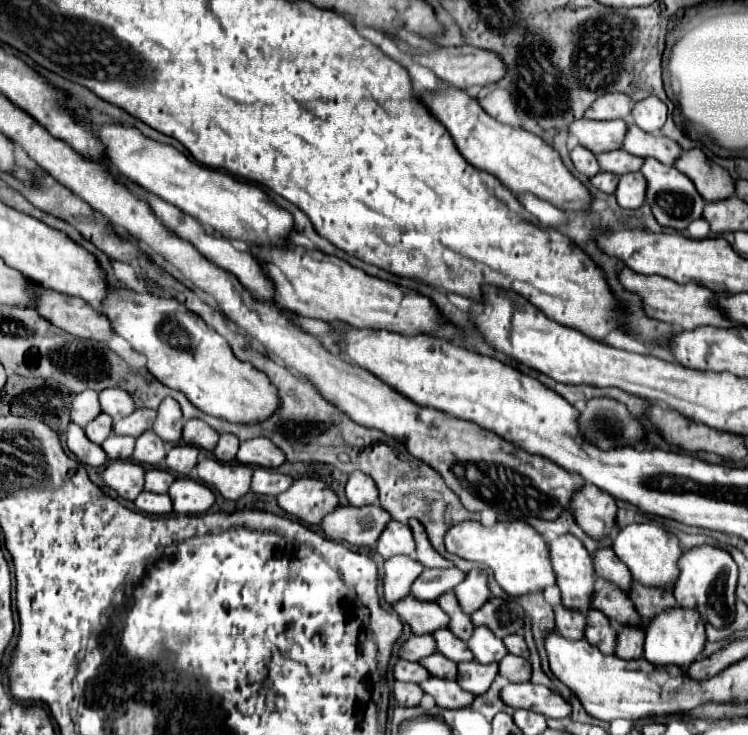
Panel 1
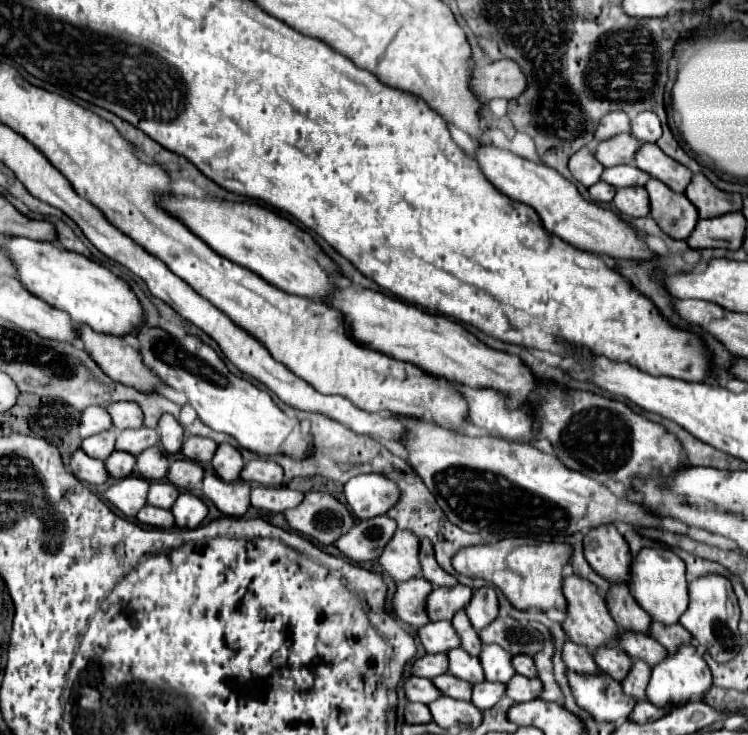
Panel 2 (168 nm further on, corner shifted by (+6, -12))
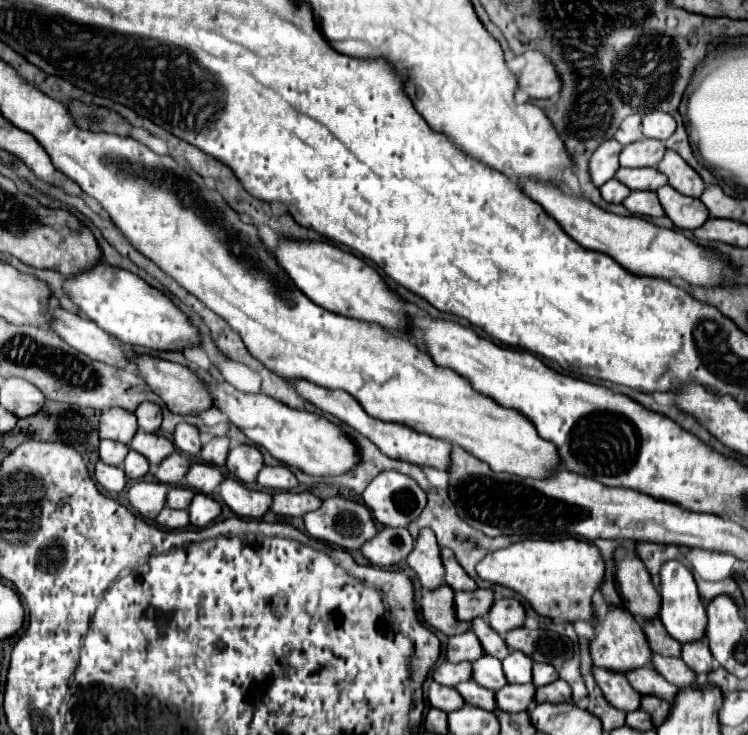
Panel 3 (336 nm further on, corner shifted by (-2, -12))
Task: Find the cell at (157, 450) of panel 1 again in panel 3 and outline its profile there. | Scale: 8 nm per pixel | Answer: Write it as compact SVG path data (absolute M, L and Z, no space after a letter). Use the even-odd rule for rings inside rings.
M172 452L172 454L166 456L166 460L162 460L162 462L158 464L158 468L154 468L152 472L154 472L154 476L156 476L158 482L176 486L176 484L182 482L182 478L184 478L184 474L188 472L190 464L192 464L192 460L190 460L188 456L184 456L184 454L180 454L180 452Z

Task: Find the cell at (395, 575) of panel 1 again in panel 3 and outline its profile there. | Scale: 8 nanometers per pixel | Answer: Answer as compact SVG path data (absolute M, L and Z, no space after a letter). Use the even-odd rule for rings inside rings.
M446 584L424 592L420 598L420 612L422 612L424 622L430 628L434 628L446 636L460 634L470 628L470 624L454 620L456 616L454 616L454 600L452 598L454 598L454 592Z

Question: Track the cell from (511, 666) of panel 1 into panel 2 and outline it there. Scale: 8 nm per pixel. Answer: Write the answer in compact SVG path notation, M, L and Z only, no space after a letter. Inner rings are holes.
M516 674L506 686L508 686L506 694L514 702L530 702L534 698L540 698L540 694L542 694L542 682L538 678L524 678L524 676Z

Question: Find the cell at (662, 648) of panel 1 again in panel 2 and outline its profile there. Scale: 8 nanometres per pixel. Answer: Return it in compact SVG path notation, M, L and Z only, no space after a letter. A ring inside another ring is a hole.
M682 646L680 652L670 654L658 666L654 666L652 676L650 676L650 684L648 684L648 690L646 690L646 698L654 706L658 706L662 710L670 710L670 708L684 706L694 696L704 696L710 688L712 688L712 674L710 674L708 664L696 652L694 646Z

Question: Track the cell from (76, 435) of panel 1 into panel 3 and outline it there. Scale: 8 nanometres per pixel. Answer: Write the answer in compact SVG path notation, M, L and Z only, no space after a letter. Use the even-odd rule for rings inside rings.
M102 460L96 462L94 476L96 476L98 484L100 484L102 488L106 488L110 494L118 494L118 492L122 492L124 486L126 486L126 474L124 474L124 470L120 470L118 466L104 464Z

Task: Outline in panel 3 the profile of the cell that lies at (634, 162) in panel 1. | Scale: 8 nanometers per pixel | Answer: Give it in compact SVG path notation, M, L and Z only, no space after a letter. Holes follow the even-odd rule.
M620 168L616 178L630 190L658 190L668 184L668 178L656 168Z

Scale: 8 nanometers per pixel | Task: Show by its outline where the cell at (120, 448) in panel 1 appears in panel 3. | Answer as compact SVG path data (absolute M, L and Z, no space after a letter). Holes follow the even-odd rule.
M130 450L128 456L126 456L126 460L124 460L124 464L122 464L122 468L124 468L124 472L126 472L126 476L130 480L140 480L142 476L148 474L150 464L148 464L148 460L142 454Z

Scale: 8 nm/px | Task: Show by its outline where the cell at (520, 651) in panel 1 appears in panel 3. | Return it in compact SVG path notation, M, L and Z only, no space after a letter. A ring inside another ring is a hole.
M534 664L532 674L534 674L534 684L536 684L536 686L550 684L550 682L554 682L554 680L558 678L556 668L550 666L550 664Z

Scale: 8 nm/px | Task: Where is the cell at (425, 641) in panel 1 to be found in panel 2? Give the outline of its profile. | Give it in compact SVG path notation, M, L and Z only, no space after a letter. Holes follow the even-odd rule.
M426 654L424 658L412 664L412 674L420 678L436 678L448 672L448 656L446 654Z

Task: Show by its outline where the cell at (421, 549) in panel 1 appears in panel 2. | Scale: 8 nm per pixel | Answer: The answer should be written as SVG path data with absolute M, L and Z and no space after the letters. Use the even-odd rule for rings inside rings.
M422 538L422 544L420 544L420 564L422 564L424 578L430 580L434 586L456 586L458 584L458 580L452 574L444 572L438 566L438 562L434 558L434 548L432 548L430 540L426 540L426 538Z

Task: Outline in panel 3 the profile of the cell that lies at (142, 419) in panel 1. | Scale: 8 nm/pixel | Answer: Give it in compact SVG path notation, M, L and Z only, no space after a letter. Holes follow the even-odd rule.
M142 430L136 432L130 442L130 448L146 456L152 468L156 468L158 462L162 462L170 452L174 452L174 446L168 438L164 438L162 434L146 434Z

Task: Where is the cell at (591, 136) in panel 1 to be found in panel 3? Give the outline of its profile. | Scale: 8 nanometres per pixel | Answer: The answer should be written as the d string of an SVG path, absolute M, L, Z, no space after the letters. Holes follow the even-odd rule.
M638 140L622 148L620 152L620 166L640 168L640 166L656 166L664 156L664 144L658 140Z

